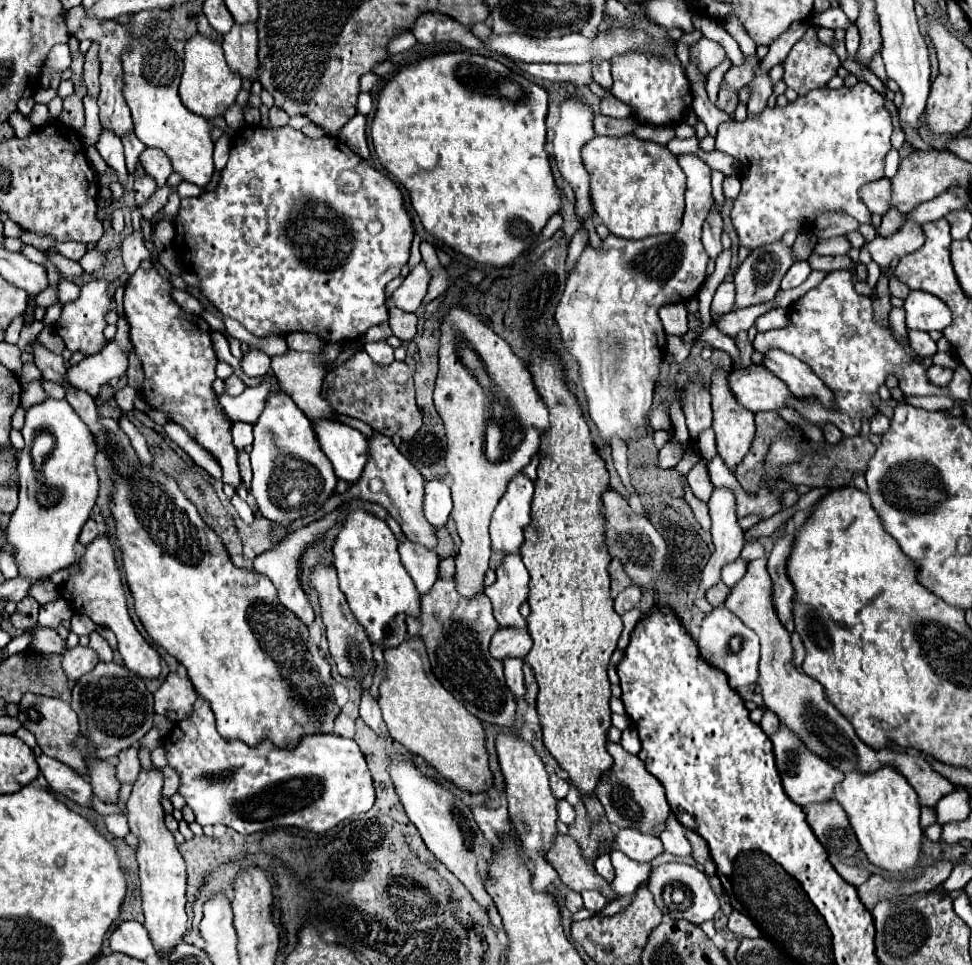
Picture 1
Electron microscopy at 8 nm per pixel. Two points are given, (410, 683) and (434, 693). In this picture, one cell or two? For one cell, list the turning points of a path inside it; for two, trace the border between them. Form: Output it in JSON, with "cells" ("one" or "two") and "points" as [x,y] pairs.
{"cells":"one","points":[[419,698]]}

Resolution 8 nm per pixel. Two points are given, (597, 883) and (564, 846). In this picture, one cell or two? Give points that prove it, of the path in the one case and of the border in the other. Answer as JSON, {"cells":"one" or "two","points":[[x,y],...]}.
{"cells":"one","points":[[582,866]]}

